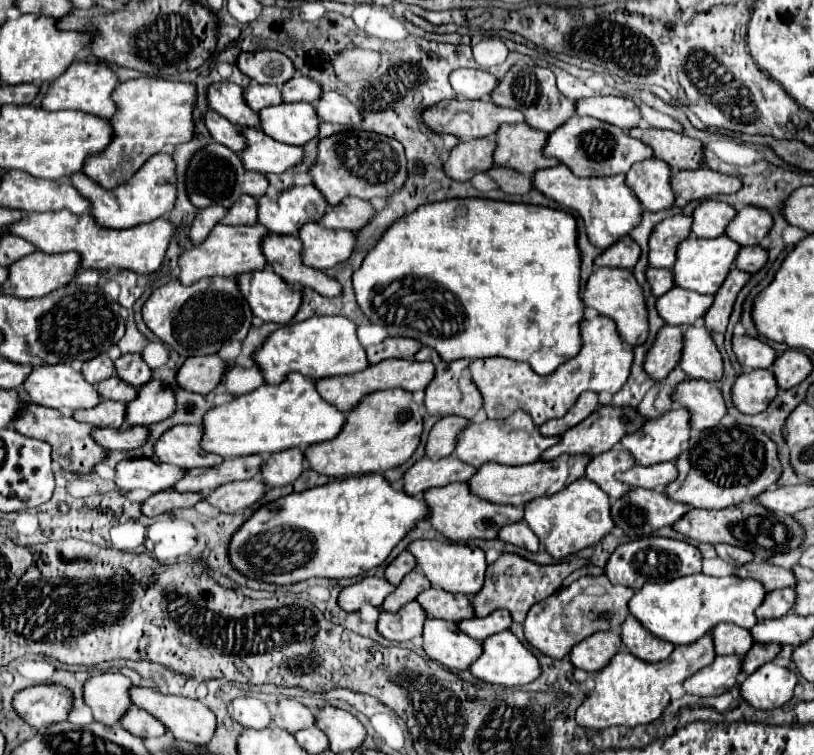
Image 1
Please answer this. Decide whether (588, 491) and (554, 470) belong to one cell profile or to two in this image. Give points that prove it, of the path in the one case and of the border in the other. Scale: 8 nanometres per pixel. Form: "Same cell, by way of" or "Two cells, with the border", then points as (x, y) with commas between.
Two cells, with the border (523, 507), (530, 500), (552, 496), (552, 494), (567, 488), (568, 484), (571, 484), (574, 480), (585, 477)

